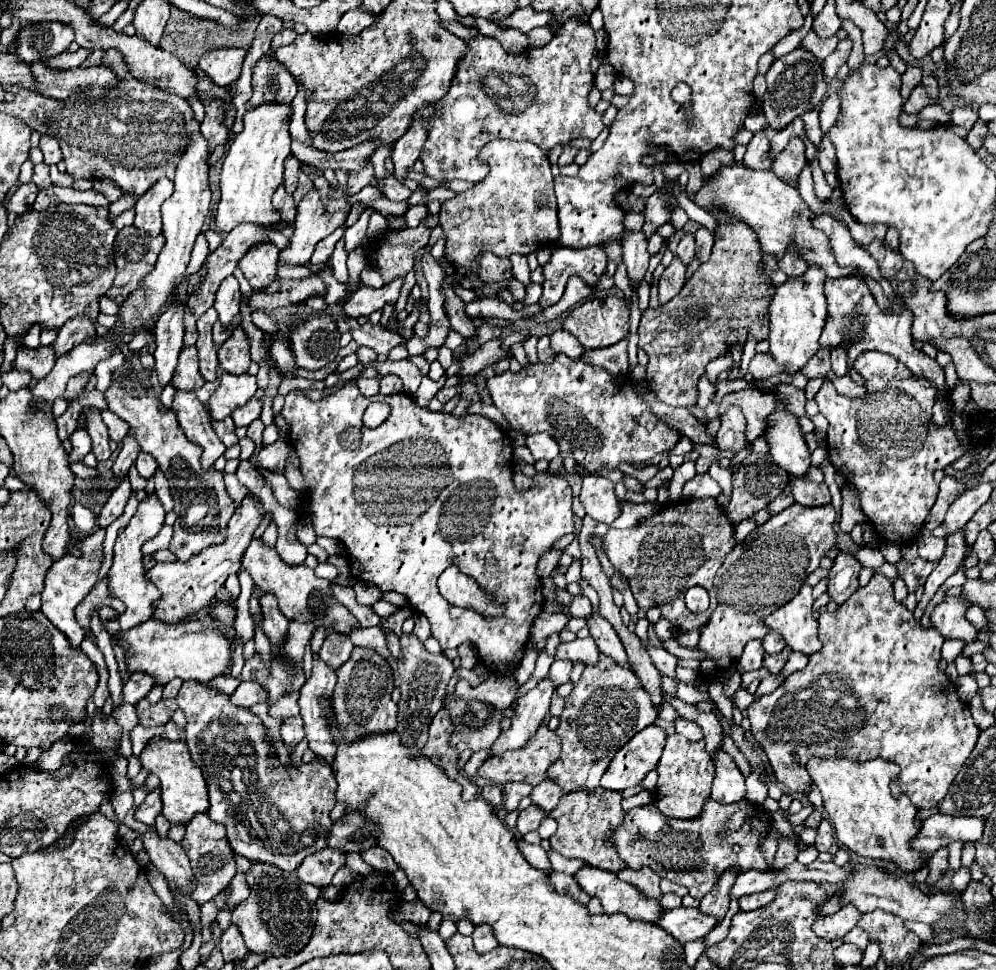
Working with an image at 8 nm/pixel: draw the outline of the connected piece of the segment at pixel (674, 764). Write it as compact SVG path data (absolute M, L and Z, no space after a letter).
M676 732L670 734L656 772L658 772L658 784L654 796L656 796L658 810L672 818L698 816L704 800L710 796L710 784L714 778L714 764L702 740L690 742Z

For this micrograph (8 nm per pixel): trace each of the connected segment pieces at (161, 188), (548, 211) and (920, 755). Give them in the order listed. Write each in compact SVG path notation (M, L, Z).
M162 178L158 180L144 196L138 198L134 210L136 210L136 218L134 218L134 226L148 232L150 236L160 236L162 232L162 222L160 222L160 206L166 198L170 198L174 190L172 180Z
M492 140L480 148L478 158L488 164L484 180L462 194L442 202L440 226L446 236L444 256L466 272L478 272L478 256L492 252L500 258L530 254L558 240L558 216L552 190L548 152L532 142Z
M874 574L872 580L868 582L868 586L864 588L858 588L844 604L840 604L834 612L822 612L818 616L818 634L820 634L820 640L822 640L822 650L814 652L808 656L808 664L806 668L790 674L782 686L778 686L774 692L770 694L764 694L760 698L756 698L750 706L748 706L748 720L750 720L750 730L754 734L754 738L758 740L758 744L764 748L766 756L768 756L768 762L770 766L774 768L774 774L780 782L784 782L788 786L788 790L794 794L794 792L800 792L804 794L808 788L810 788L810 776L806 772L806 762L810 756L842 756L846 750L848 750L848 756L862 762L862 760L868 760L868 758L884 758L884 760L892 760L900 766L900 776L898 776L898 784L896 788L906 794L908 798L912 798L914 804L918 804L918 808L934 808L938 806L938 802L946 796L954 776L960 772L960 768L964 766L966 758L970 756L976 740L978 740L978 732L980 728L974 724L972 720L972 714L970 714L970 706L960 702L958 696L956 696L956 688L954 684L946 678L946 674L938 668L938 660L940 660L940 648L944 644L942 636L938 636L938 632L934 632L934 628L928 628L928 630L922 630L920 624L914 620L912 612L894 600L894 592L892 592L892 582L880 574Z

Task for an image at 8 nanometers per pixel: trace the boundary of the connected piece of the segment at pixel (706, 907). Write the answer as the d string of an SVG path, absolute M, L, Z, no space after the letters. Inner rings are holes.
M730 868L726 874L720 876L718 880L718 886L706 894L702 900L700 900L700 910L708 916L714 916L718 922L724 920L726 912L728 912L728 890L730 890L730 884L736 880L738 876L738 868Z

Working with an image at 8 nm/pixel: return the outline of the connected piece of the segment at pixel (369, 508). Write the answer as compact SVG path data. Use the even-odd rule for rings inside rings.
M348 380L340 390L328 394L328 396L322 396L318 402L316 400L310 400L302 390L292 390L286 394L284 398L284 408L282 408L282 414L286 418L286 422L290 424L290 442L296 446L296 452L298 452L298 458L300 458L300 470L302 470L302 476L312 484L312 490L310 490L310 506L306 512L310 512L310 518L312 518L312 524L316 528L316 534L318 536L330 536L330 538L338 538L346 550L348 550L348 558L350 558L350 574L358 580L364 580L364 582L372 582L376 584L380 590L394 590L394 592L400 592L408 598L408 604L424 614L428 620L430 620L430 628L432 628L432 636L440 642L442 650L448 650L448 648L456 648L460 646L462 642L470 642L476 646L478 650L478 656L482 660L482 664L490 670L490 672L512 672L520 660L522 660L522 654L524 654L524 646L528 642L528 636L530 636L530 628L532 628L532 622L534 618L540 614L542 610L542 602L540 602L540 578L536 576L536 568L538 568L538 560L542 558L542 554L550 552L554 542L560 540L562 536L574 532L574 514L570 510L570 504L572 504L572 494L570 494L570 485L568 480L562 476L562 474L552 474L552 472L536 472L534 476L534 486L526 492L518 492L514 488L513 476L513 444L504 430L498 427L492 420L484 418L484 416L476 416L476 414L468 414L464 418L458 418L454 414L442 414L442 412L430 412L428 408L420 408L410 396L406 394L392 394L392 396L382 396L382 394L376 394L376 396L362 396L358 386L356 386L356 380ZM370 402L384 402L390 406L390 416L378 426L378 428L366 428L362 426L362 414L366 410L366 406ZM450 564L458 566L460 572L472 576L484 590L488 590L490 594L498 596L500 600L506 602L506 612L504 616L500 618L486 618L484 620L484 626L488 632L482 632L482 614L474 612L474 610L468 610L468 608L458 608L458 606L452 606L448 604L442 594L438 592L438 586L436 586L436 580L440 576L440 572L444 572L444 568L448 568Z

